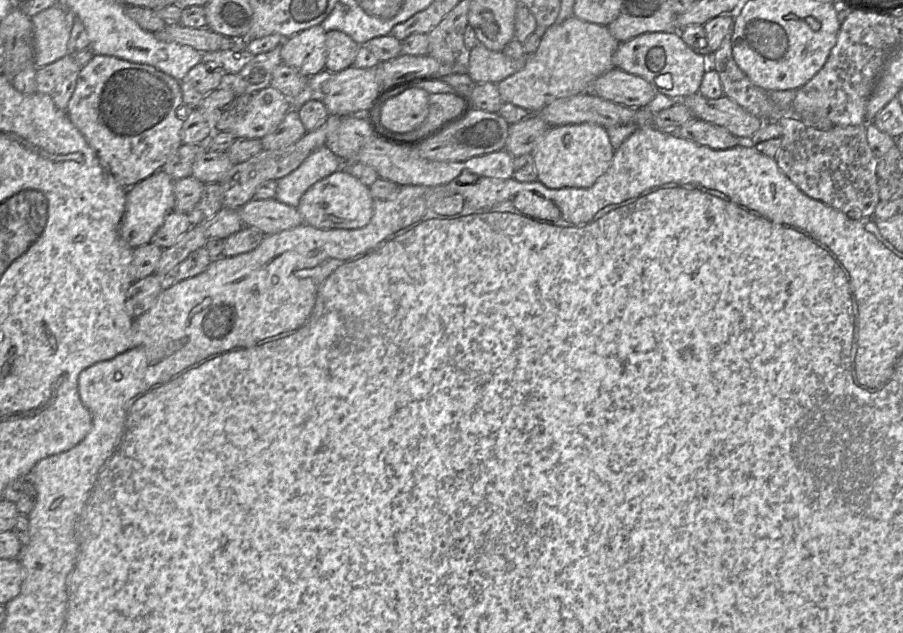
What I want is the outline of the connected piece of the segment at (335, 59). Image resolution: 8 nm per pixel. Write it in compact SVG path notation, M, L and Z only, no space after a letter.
M339 30L326 32L325 44L326 70L339 72L353 66L359 45L349 35Z

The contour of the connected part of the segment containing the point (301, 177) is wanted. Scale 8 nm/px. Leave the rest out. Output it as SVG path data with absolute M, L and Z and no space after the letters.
M322 146L316 149L296 170L277 181L275 199L297 208L301 197L311 186L343 168L343 163L328 147Z

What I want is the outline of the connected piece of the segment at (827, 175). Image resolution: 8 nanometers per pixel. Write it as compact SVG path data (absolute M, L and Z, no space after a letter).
M786 114L775 121L782 130L782 143L775 157L780 170L803 193L852 219L873 216L880 201L876 175L879 159L875 158L867 142L867 124L819 130L793 117Z

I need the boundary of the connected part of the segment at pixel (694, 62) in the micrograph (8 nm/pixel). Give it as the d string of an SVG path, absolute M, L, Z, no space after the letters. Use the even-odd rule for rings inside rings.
M679 31L643 34L628 42L621 43L612 57L614 69L647 81L655 93L665 95L675 101L697 94L705 72L709 69L709 59L694 52L681 38ZM668 74L672 78L670 90L657 85L659 76Z

